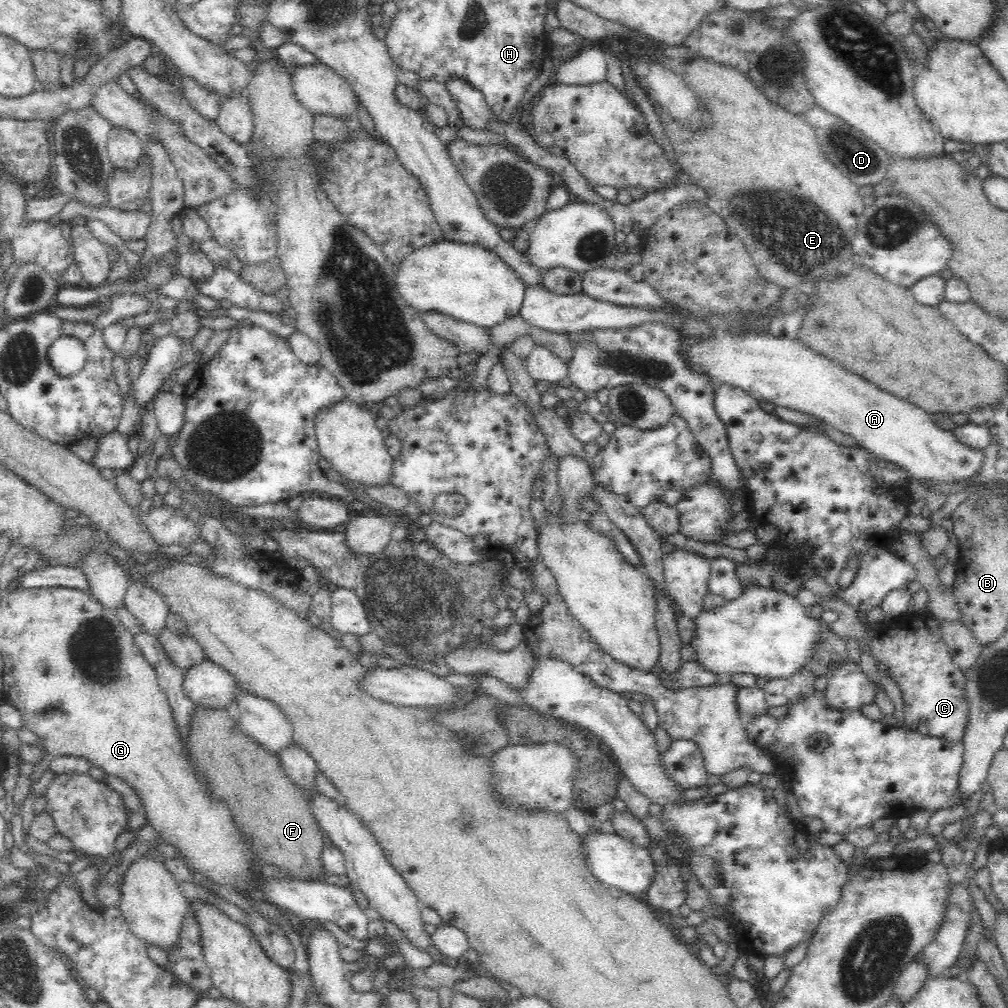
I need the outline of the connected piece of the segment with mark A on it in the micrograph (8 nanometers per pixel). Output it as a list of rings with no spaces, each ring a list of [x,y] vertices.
[[[719,330],[709,336],[687,336],[681,334],[680,345],[689,370],[704,375],[712,389],[720,385],[740,388],[759,402],[771,402],[777,407],[796,410],[814,416],[826,425],[830,425],[845,435],[856,439],[858,446],[870,451],[882,460],[900,465],[915,480],[940,480],[940,482],[956,482],[970,480],[982,466],[980,450],[971,449],[962,444],[952,430],[942,429],[932,421],[932,413],[914,406],[908,400],[880,390],[876,385],[861,376],[847,372],[842,366],[823,355],[813,352],[811,348],[786,337],[776,338],[769,332],[749,331],[743,334]]]

